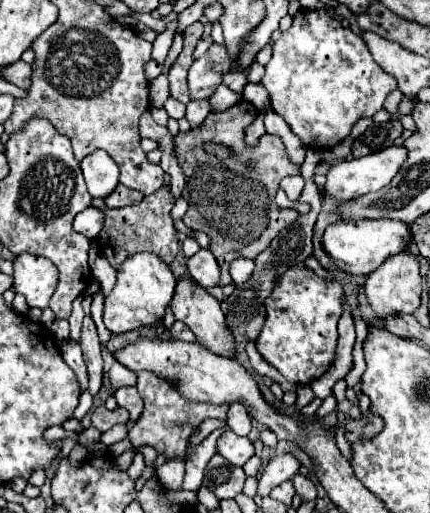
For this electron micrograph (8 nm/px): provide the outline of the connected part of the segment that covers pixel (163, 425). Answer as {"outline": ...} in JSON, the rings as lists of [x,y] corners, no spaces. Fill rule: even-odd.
{"outline":[[[139,372],[137,374],[137,390],[145,400],[145,410],[141,418],[137,420],[135,428],[128,430],[125,424],[116,425],[113,430],[101,434],[101,442],[111,446],[115,442],[121,442],[123,438],[129,438],[131,444],[137,448],[141,444],[149,444],[157,448],[157,452],[163,452],[167,458],[183,458],[189,436],[195,432],[195,428],[207,420],[207,418],[227,418],[229,404],[207,404],[207,402],[191,402],[183,400],[179,396],[179,390],[175,384],[163,380],[161,376],[153,376],[153,372]]]}

